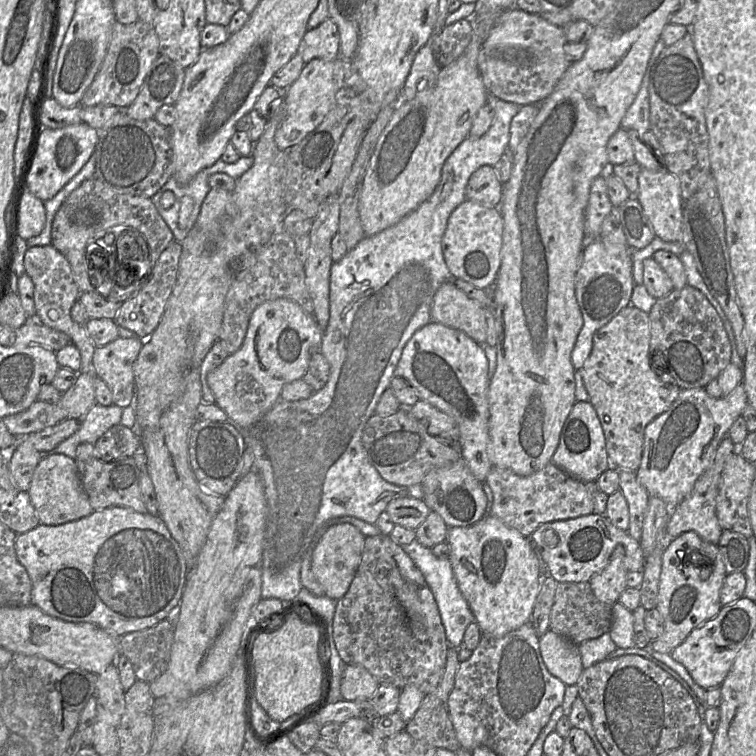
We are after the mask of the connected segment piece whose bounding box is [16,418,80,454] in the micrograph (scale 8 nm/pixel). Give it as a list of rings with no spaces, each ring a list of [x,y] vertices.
[[[66,418],[54,426],[45,428],[42,431],[16,436],[18,440],[29,441],[39,452],[48,454],[61,442],[72,436],[80,426],[80,420]]]

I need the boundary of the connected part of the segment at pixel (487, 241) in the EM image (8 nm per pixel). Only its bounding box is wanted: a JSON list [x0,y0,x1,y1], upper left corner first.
[442,198,503,290]

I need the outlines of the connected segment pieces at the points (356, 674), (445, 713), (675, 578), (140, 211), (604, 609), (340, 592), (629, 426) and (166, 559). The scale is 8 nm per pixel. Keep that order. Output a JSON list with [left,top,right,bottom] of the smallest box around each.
[[340,664,378,701],[405,647,461,752],[650,531,726,654],[51,177,174,294],[550,581,612,645],[311,523,365,601],[581,304,681,470],[15,507,188,639]]

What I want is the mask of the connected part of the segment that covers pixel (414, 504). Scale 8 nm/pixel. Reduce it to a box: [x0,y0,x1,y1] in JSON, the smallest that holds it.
[385,496,431,530]

